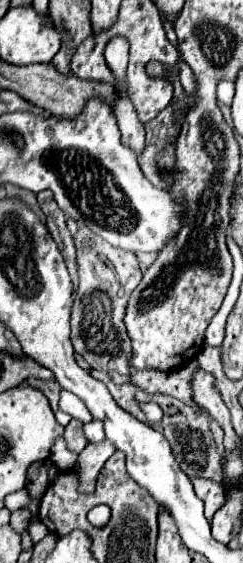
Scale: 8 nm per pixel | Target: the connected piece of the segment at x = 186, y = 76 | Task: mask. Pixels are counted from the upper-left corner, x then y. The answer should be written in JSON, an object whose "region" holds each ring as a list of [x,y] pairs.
{"region":[[[179,58],[179,64],[177,64],[177,66],[179,66],[179,78],[181,78],[181,84],[183,84],[185,92],[191,94],[193,88],[195,88],[195,84],[193,84],[193,72],[191,72],[189,64],[187,64],[183,58]]]}

